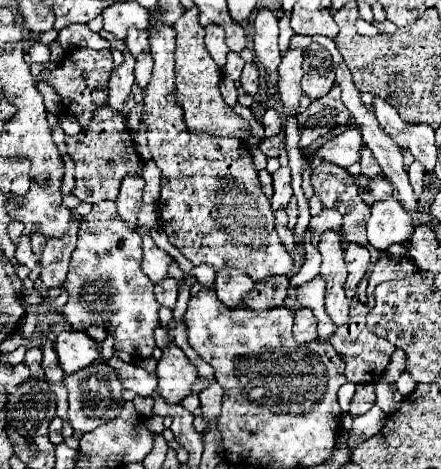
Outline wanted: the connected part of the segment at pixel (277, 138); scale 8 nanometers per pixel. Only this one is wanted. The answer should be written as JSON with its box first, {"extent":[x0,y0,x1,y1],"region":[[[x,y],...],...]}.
{"extent":[259,133,285,157],"region":[[[281,133],[281,135],[273,135],[271,139],[263,139],[263,141],[259,143],[259,149],[261,149],[267,157],[277,157],[277,155],[279,155],[279,145],[281,145],[283,139],[285,139],[283,133]]]}

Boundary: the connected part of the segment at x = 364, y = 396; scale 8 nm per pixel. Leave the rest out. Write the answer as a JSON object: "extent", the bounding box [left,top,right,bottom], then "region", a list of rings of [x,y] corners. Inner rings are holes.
{"extent":[349,385,375,417],"region":[[[357,385],[355,397],[353,397],[353,401],[351,401],[349,415],[351,415],[351,417],[359,417],[359,415],[367,413],[373,405],[375,405],[375,391],[373,391],[373,385]]]}

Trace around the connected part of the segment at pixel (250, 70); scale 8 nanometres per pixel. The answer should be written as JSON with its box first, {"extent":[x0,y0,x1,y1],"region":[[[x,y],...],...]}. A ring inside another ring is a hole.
{"extent":[241,63,259,95],"region":[[[245,63],[243,73],[241,73],[241,87],[249,93],[255,95],[259,89],[259,71],[255,63]]]}

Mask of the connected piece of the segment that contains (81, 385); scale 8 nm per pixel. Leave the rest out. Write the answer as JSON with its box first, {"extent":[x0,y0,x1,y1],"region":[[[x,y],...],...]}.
{"extent":[63,363,125,433],"region":[[[93,363],[89,367],[85,367],[85,371],[77,371],[73,375],[65,375],[63,381],[65,381],[65,387],[69,391],[67,419],[69,419],[69,423],[71,423],[71,427],[75,431],[89,433],[89,431],[97,429],[101,423],[107,423],[109,419],[115,419],[117,413],[121,413],[123,403],[125,403],[121,399],[123,385],[117,379],[117,373],[111,369],[111,365]]]}

